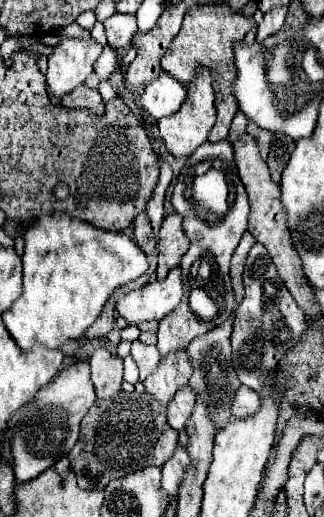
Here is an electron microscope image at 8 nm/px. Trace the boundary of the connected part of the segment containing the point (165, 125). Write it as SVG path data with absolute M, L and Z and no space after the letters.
M203 67L197 69L195 79L187 85L187 99L183 101L181 109L169 117L157 121L165 147L175 157L189 157L201 143L207 141L209 129L215 125L215 105L213 105L213 89L211 89L211 75Z

